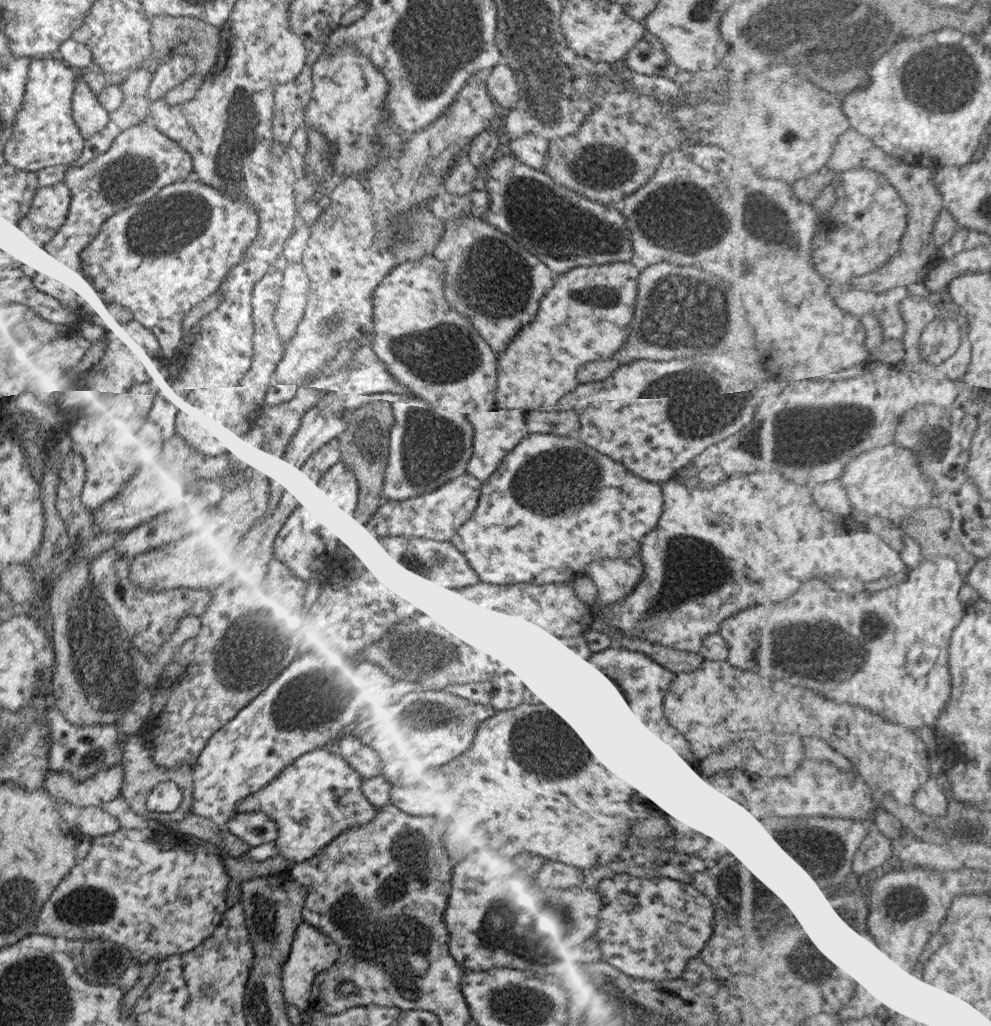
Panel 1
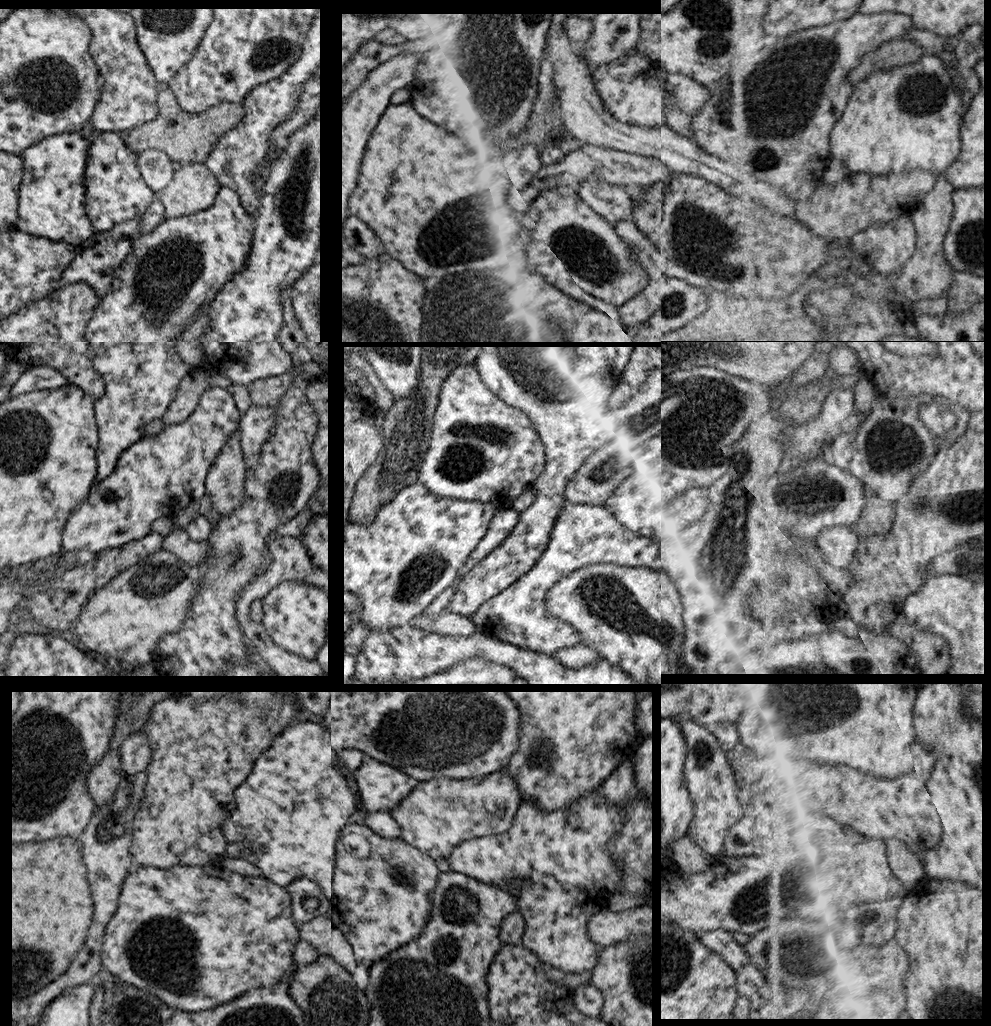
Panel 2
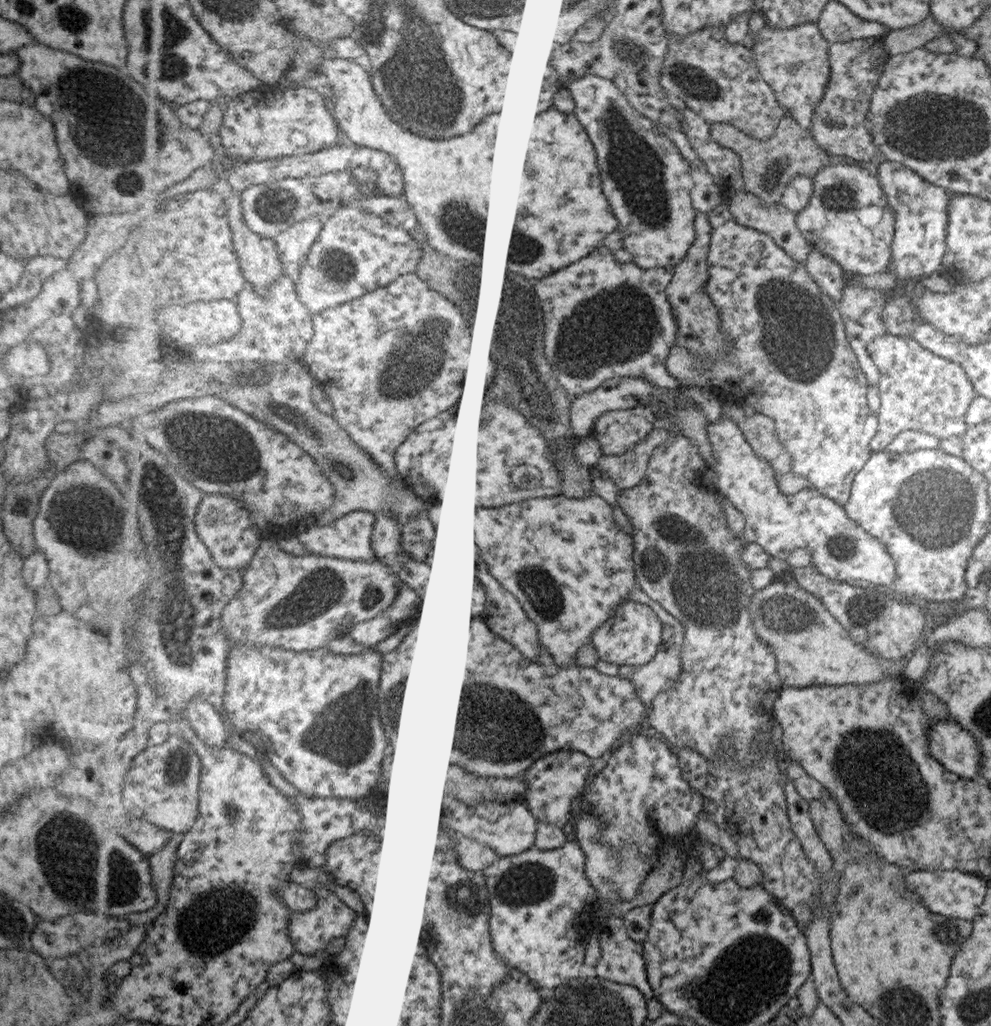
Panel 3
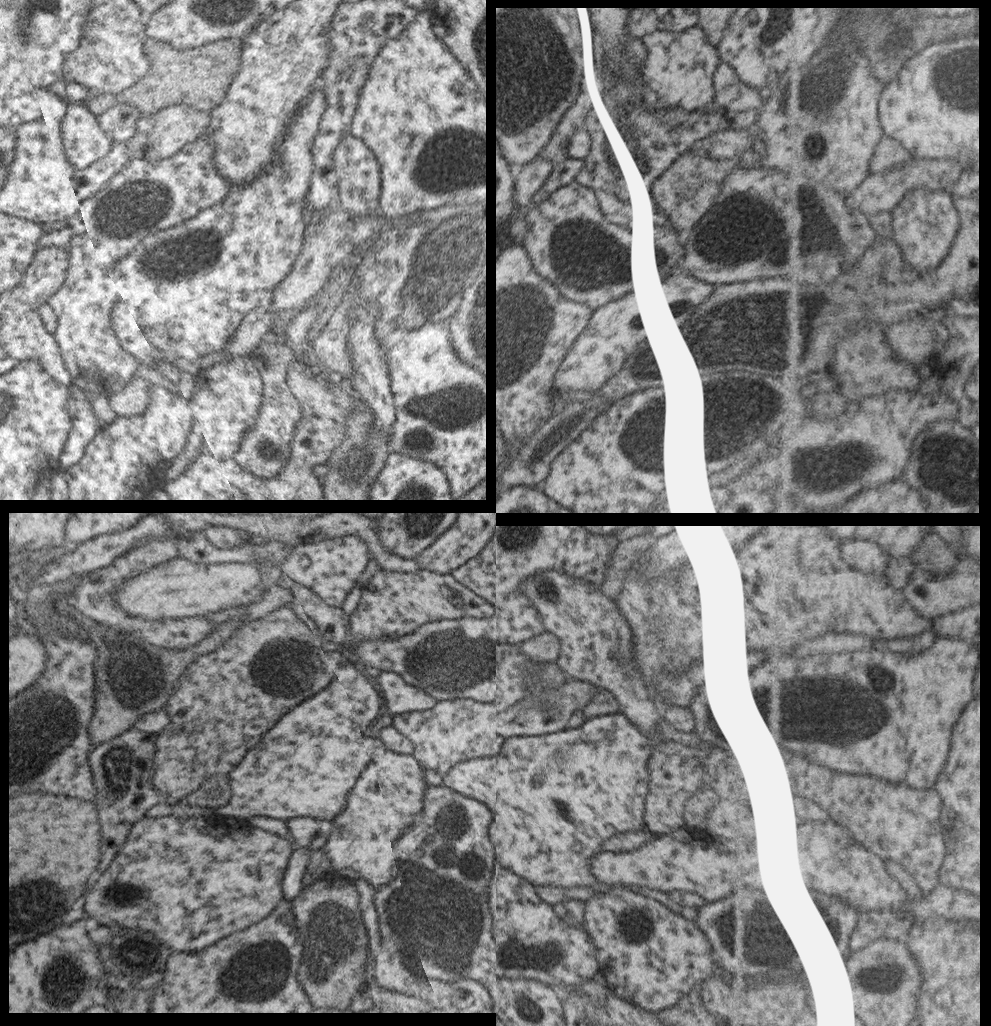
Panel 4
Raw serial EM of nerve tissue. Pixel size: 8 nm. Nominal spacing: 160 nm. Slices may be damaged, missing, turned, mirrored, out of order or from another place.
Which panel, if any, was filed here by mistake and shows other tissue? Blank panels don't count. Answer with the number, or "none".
none

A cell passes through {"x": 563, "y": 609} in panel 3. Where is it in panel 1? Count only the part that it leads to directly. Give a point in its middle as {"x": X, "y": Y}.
{"x": 431, "y": 440}

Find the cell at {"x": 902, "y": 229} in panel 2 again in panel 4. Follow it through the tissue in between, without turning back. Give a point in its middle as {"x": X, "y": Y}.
{"x": 924, "y": 225}

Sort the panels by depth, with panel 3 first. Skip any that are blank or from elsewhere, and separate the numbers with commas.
3, 2, 4, 1

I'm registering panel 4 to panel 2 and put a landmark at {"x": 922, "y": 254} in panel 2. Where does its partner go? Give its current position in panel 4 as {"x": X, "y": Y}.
{"x": 966, "y": 239}

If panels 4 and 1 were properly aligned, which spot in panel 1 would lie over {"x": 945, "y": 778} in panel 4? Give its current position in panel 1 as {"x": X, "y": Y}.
{"x": 934, "y": 709}

